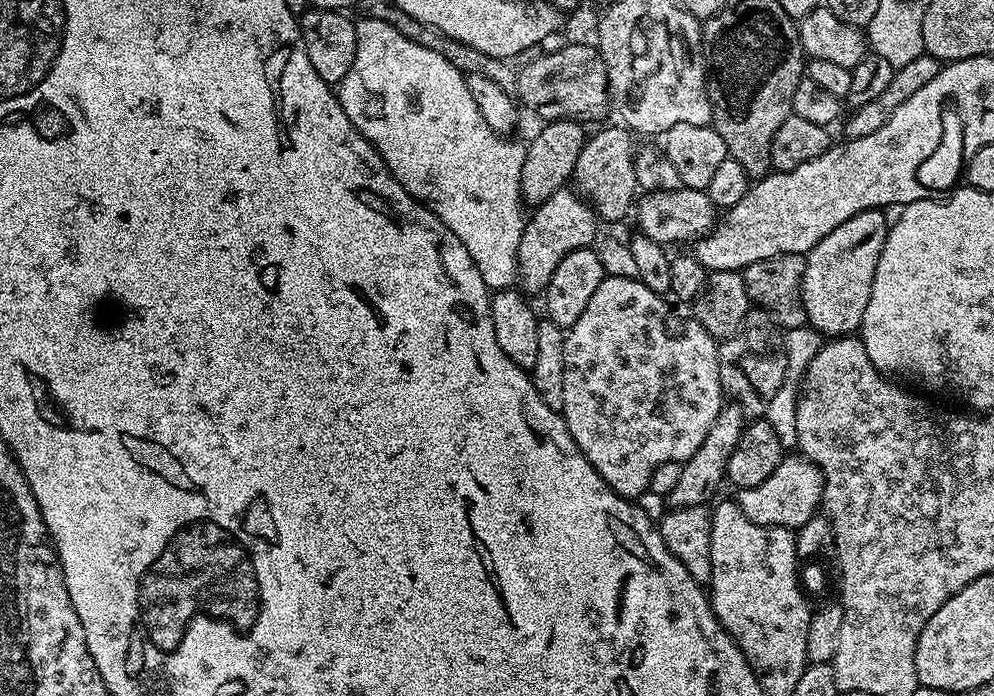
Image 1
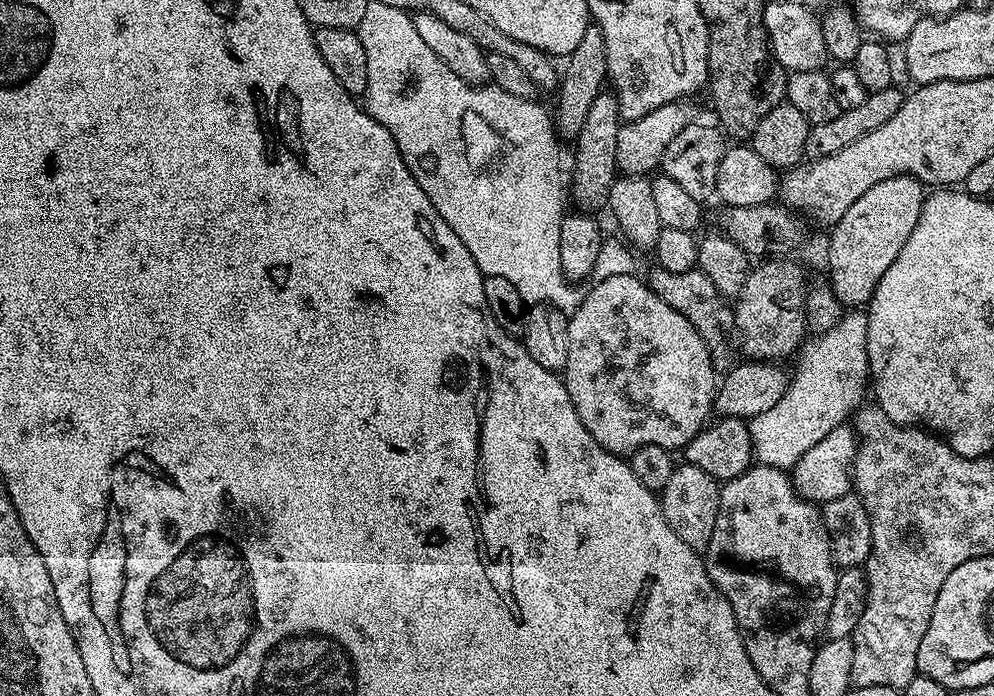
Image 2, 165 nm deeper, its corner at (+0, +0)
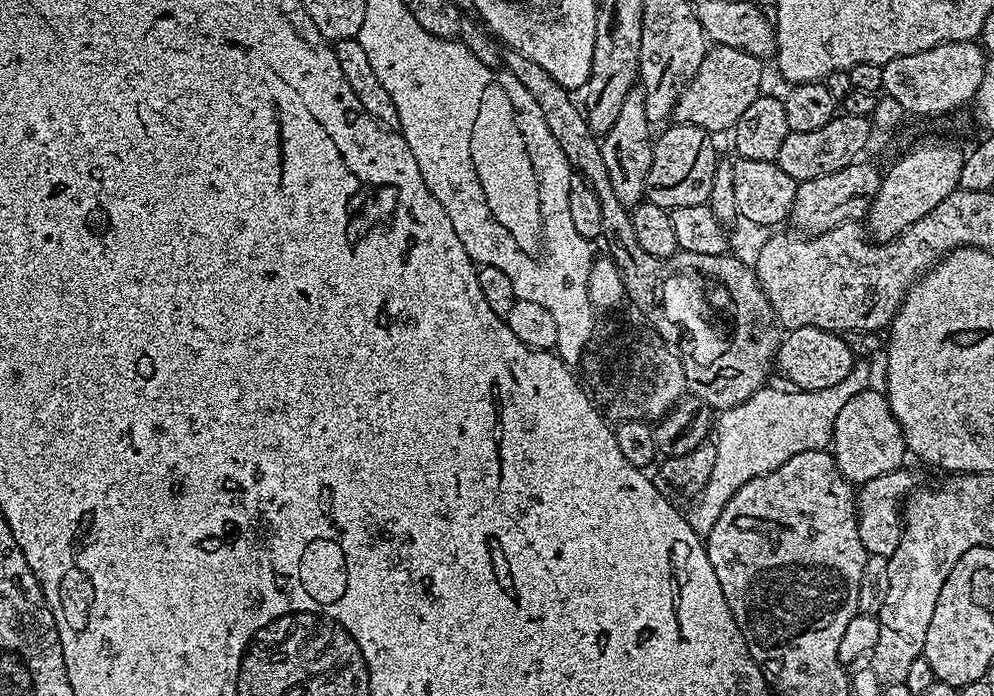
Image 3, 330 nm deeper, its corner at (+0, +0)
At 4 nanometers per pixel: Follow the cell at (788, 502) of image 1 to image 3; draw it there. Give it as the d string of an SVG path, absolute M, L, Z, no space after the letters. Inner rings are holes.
M872 391L854 394L854 398L838 410L830 441L830 451L838 470L856 486L870 482L870 478L878 478L878 474L892 472L905 463L904 435L890 410L888 397L883 391Z

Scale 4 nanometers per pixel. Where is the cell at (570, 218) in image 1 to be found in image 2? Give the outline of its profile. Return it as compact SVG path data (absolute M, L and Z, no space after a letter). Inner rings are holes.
M605 90L594 98L590 106L590 114L586 114L586 122L582 130L574 137L576 144L576 173L570 176L570 196L576 199L575 207L589 214L595 213L595 208L604 208L608 203L610 186L616 180L616 151L618 150L618 130L622 121L618 102L611 91Z

